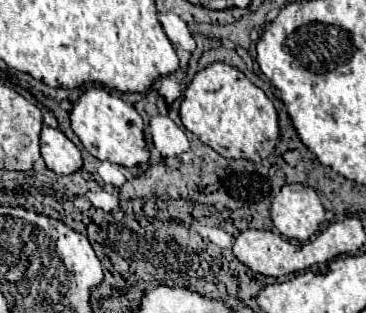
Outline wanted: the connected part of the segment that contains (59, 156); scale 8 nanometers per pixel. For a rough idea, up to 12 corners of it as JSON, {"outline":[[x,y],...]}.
{"outline":[[42,128],[40,152],[56,174],[82,166],[80,150],[56,128]]}

